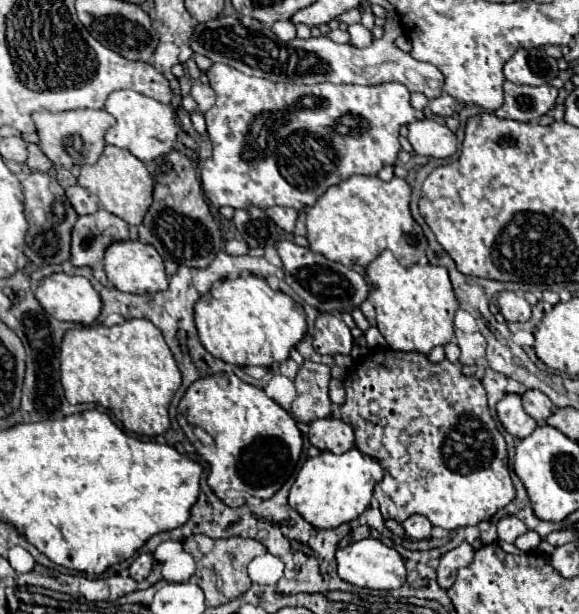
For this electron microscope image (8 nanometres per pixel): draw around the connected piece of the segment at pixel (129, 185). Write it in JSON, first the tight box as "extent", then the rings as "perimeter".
{"extent":[77,145,153,225],"perimeter":[[[107,145],[95,165],[81,165],[81,175],[77,177],[77,183],[81,187],[89,189],[91,193],[99,195],[101,205],[109,213],[127,221],[129,225],[139,225],[151,205],[153,177],[149,175],[147,167],[135,155],[131,155],[127,149],[121,149],[115,145]]]}

